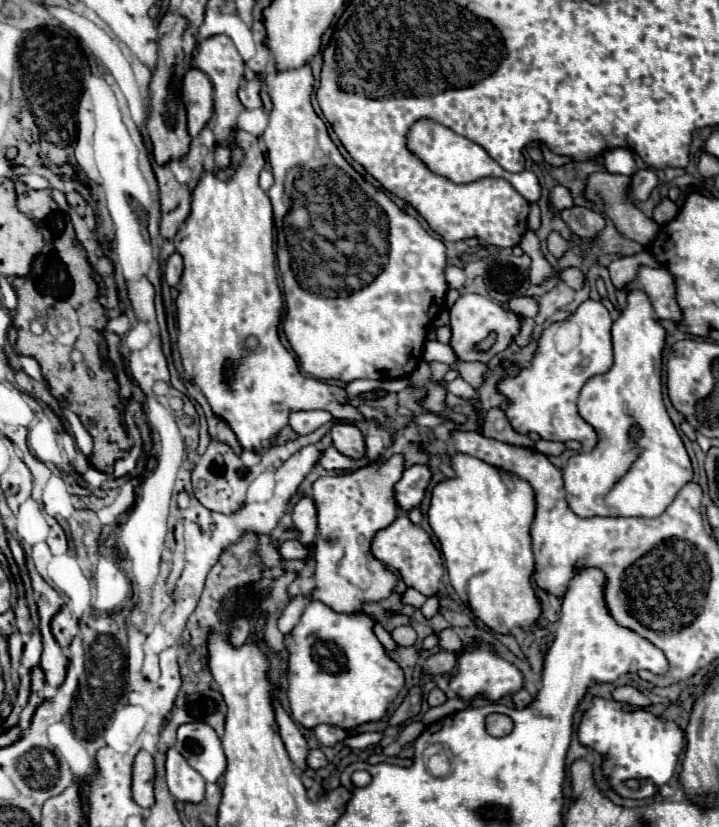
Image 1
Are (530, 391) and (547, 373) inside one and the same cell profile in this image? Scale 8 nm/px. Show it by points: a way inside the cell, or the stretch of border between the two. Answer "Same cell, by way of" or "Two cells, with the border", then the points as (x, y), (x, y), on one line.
Same cell, by way of (537, 382)

